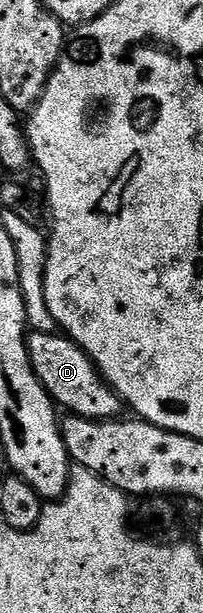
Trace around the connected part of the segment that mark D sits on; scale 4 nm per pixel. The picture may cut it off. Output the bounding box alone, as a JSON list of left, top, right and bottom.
[27,331,122,420]

